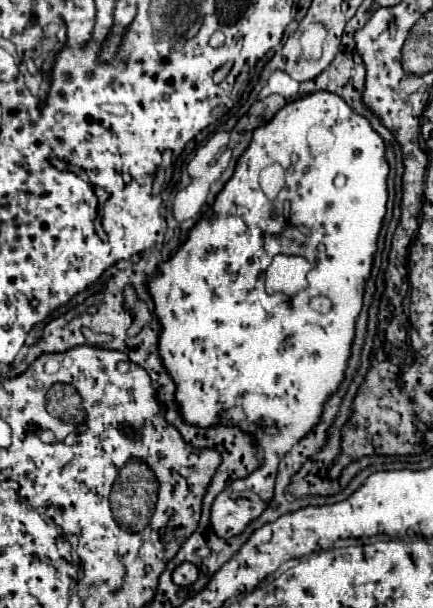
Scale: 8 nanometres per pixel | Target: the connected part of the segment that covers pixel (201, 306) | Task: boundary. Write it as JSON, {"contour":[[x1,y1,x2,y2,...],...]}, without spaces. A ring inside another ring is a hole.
{"contour":[[315,92,303,96,281,108,271,122,253,132,249,148,239,158,233,178,215,198,211,212,195,224,187,242,171,260,159,266,161,274,149,282,155,312,163,326,159,354,177,384,175,398,185,422,207,428,219,422,225,410,239,406,246,419,238,426,244,432,257,431,256,439,263,446,263,464,247,478,229,484,211,506,211,526,221,538,241,534,265,510,273,498,281,458,319,422,325,400,343,380,355,336,355,320,363,306,365,280,371,274,377,236,385,216,387,174,389,166,383,140,363,116,355,114,337,94],[291,154,297,154,299,160,295,162,295,176,291,176,291,226,285,229,283,220,275,220,275,202,263,194,257,178,265,166,275,162,289,168],[299,228,307,228,309,236,301,234],[323,236,329,236,329,248,317,248],[277,254,302,256,315,264,313,276,309,276,309,288,297,292,293,298,283,294,269,296,265,292,265,270],[313,296,329,298,331,310,327,314,311,310,309,302],[257,420,263,420,265,426,275,426,277,432,265,434,257,428]]}

